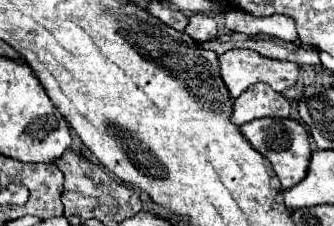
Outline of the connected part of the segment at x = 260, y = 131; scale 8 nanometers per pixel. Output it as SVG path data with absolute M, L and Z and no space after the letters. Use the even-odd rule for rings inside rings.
M263 117L263 119L255 119L251 123L241 125L239 131L251 143L251 147L259 151L271 163L283 189L297 185L305 177L309 159L311 159L311 145L309 145L309 133L305 131L303 123L293 121L293 119L271 119L271 117L265 119Z

